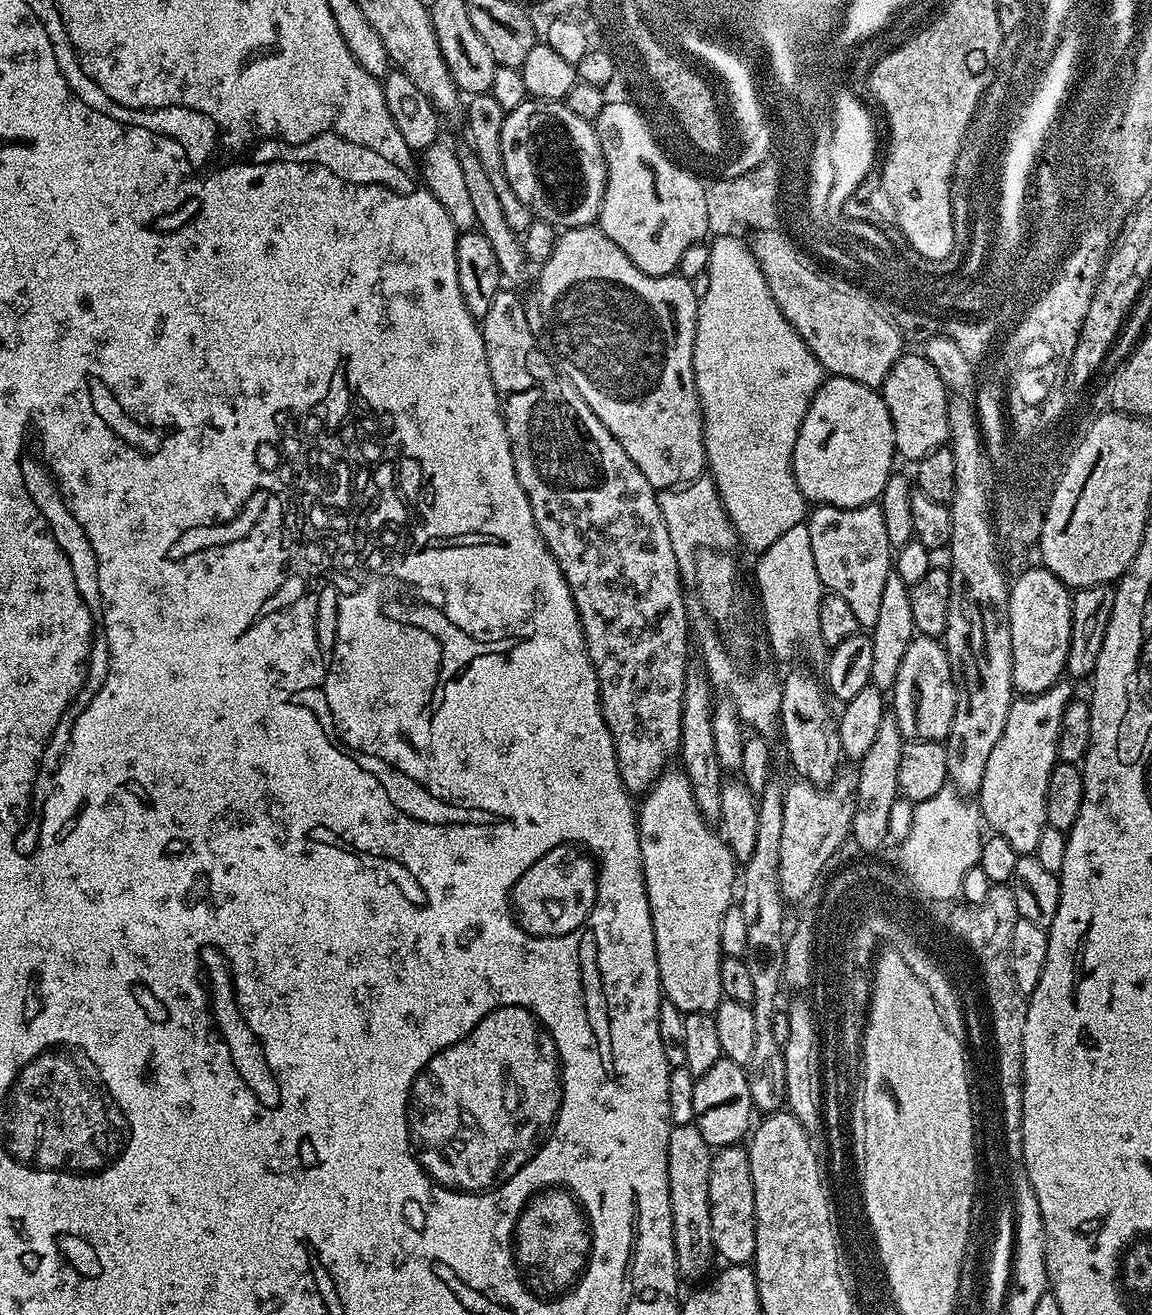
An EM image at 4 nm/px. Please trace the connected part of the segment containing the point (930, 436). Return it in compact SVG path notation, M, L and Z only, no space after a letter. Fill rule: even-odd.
M902 354L894 362L890 374L882 385L886 410L890 410L890 422L894 426L896 451L909 462L915 462L934 450L945 447L948 438L948 402L950 390L938 378L938 370L922 354Z

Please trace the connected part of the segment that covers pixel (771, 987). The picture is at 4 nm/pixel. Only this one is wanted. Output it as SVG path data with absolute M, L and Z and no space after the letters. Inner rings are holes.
M769 782L758 793L758 838L754 845L754 854L742 864L742 883L738 888L738 907L746 917L746 936L750 966L750 975L754 985L754 1002L750 1005L754 1014L754 1055L746 1065L750 1082L752 1107L757 1113L767 1114L781 1111L785 1107L784 1099L784 1049L774 1039L771 1019L778 1011L776 995L784 984L784 907L786 901L780 892L778 882L778 849L782 847L782 802L784 788Z

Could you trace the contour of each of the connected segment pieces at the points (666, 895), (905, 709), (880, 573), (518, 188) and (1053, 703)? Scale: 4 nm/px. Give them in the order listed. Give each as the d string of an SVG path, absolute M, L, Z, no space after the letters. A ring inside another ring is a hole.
M666 770L647 792L643 793L641 802L638 804L638 827L640 830L640 849L642 850L642 866L644 867L644 881L646 882L646 894L648 905L652 915L654 926L654 946L658 958L658 974L660 975L660 990L663 999L669 1000L674 1006L678 1006L680 1012L710 1012L715 1013L721 1000L725 999L722 990L722 962L724 956L720 950L720 939L722 938L722 916L728 908L733 907L734 893L738 888L738 861L736 855L730 850L730 846L724 841L723 836L698 810L698 802L694 802L694 794L690 790L690 778L682 770Z
M915 635L906 646L906 654L902 658L902 666L898 666L898 678L890 693L890 715L898 722L898 730L905 741L938 740L947 741L950 726L954 722L956 709L956 680L952 677L952 667L948 661L948 651L935 636Z
M879 503L863 504L857 508L839 508L833 504L821 504L813 507L806 517L809 528L814 565L818 578L829 592L838 594L850 606L854 618L858 618L861 629L870 630L878 622L878 609L882 602L882 589L886 578L894 572L894 549L886 538L886 522L882 519Z
M529 98L522 102L522 106L505 115L500 137L504 176L510 182L510 190L518 194L535 219L550 222L558 230L587 228L599 221L608 171L593 121L578 118L564 100Z
M1057 682L1036 696L1013 699L1002 738L990 750L986 774L978 793L978 807L985 825L993 833L1006 838L1019 854L1035 853L1038 837L1047 825L1046 786L1052 767L1058 763L1056 743L1062 726L1062 714L1074 699L1071 683Z

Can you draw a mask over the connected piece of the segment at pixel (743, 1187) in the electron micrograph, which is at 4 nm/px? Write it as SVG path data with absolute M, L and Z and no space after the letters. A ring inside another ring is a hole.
M731 1144L725 1148L717 1148L713 1151L712 1161L710 1162L710 1234L712 1235L712 1247L715 1255L724 1259L725 1265L734 1264L751 1265L756 1258L756 1211L754 1210L754 1178L750 1178L750 1158L748 1157L747 1147L740 1144Z

